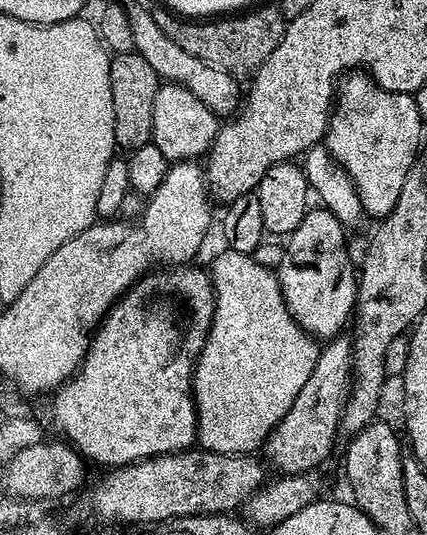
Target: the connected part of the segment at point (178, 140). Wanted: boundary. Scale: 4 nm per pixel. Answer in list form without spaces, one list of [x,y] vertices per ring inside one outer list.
[[[159,84],[152,103],[152,144],[160,147],[167,163],[190,163],[209,150],[210,143],[220,128],[219,118],[196,95],[182,85]]]

